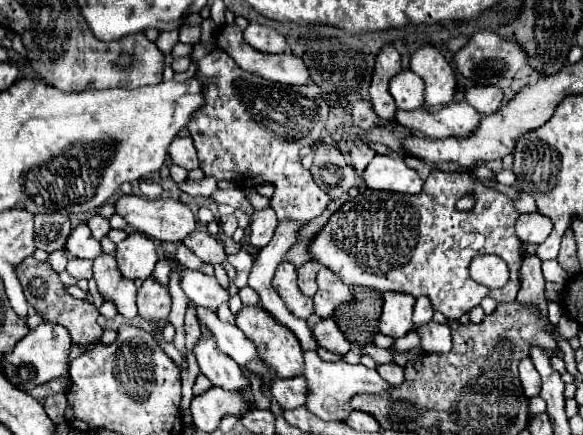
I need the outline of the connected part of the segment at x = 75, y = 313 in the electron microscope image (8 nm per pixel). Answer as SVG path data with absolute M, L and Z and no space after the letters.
M32 256L24 258L18 266L16 266L16 276L24 288L24 296L26 300L46 316L46 320L50 322L56 322L56 324L62 324L68 328L72 340L76 344L92 344L92 342L98 342L100 336L102 336L102 328L98 326L96 318L98 318L98 308L88 302L88 300L76 300L74 296L70 296L66 292L66 286L60 282L58 274L48 266L48 262L40 262Z

